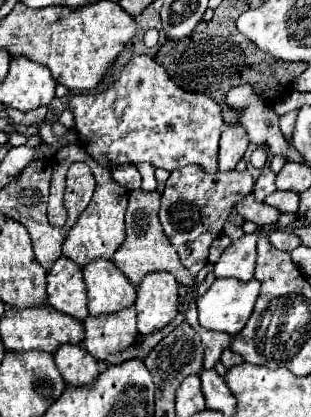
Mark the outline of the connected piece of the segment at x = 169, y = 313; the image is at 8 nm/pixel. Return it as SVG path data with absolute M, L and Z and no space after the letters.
M156 271L150 273L140 285L138 285L138 299L136 299L136 311L138 311L138 331L142 335L156 333L164 329L178 313L178 281L172 273Z

